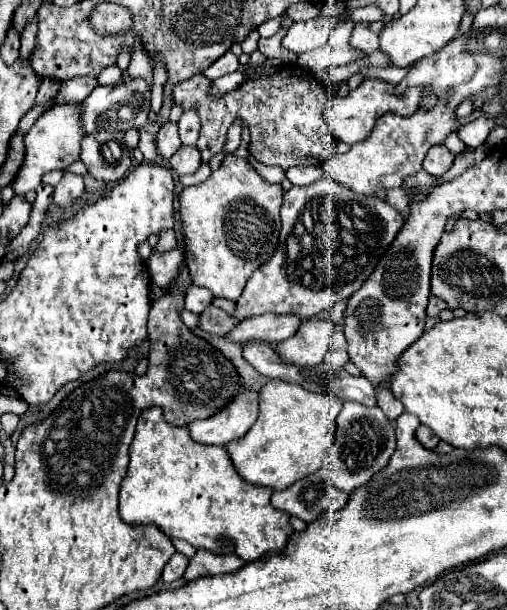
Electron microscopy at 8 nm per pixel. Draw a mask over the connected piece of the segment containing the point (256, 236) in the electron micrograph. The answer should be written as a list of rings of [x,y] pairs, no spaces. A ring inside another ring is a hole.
[[[227,155],[207,183],[185,187],[179,195],[179,217],[191,281],[209,289],[215,297],[237,301],[251,273],[277,251],[281,203],[283,187],[267,183],[249,161],[235,155]]]

